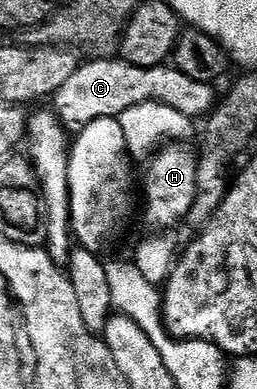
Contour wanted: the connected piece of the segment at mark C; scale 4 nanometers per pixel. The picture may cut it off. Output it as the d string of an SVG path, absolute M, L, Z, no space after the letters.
M119 57L91 59L84 62L73 73L73 77L65 81L65 85L61 85L59 92L53 96L53 110L71 133L79 132L85 125L89 125L89 121L97 121L101 117L114 119L142 103L172 107L179 115L203 117L216 106L215 89L212 84L193 81L172 65L138 67L124 63Z

